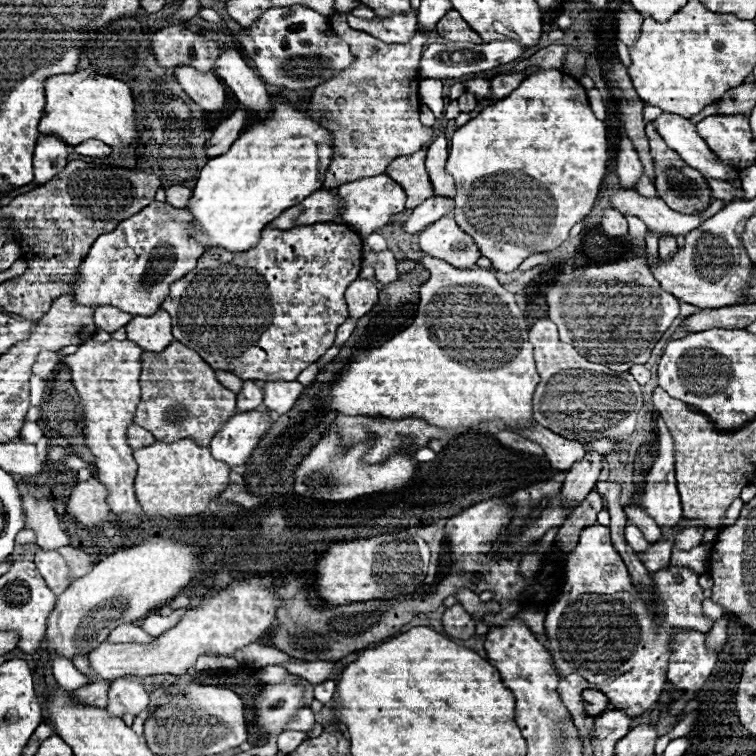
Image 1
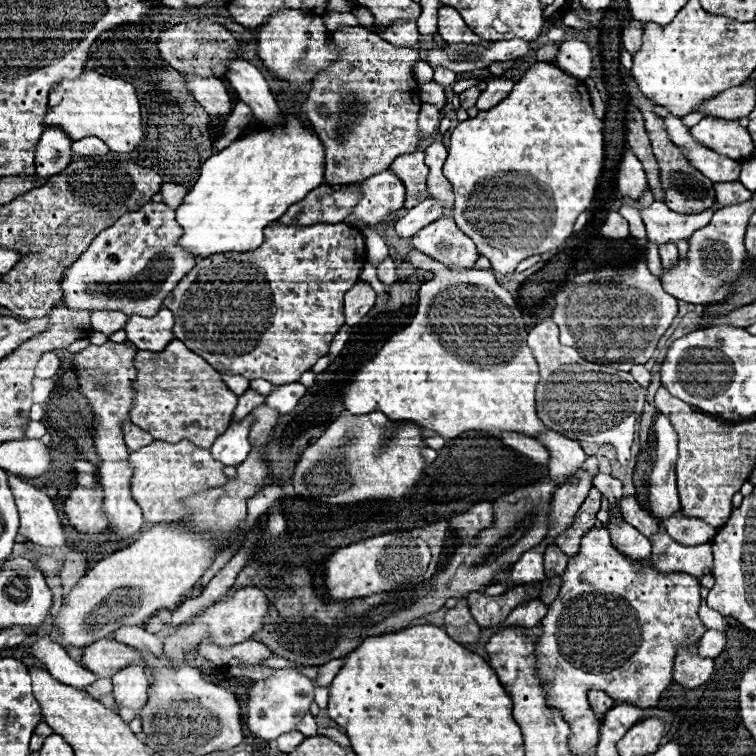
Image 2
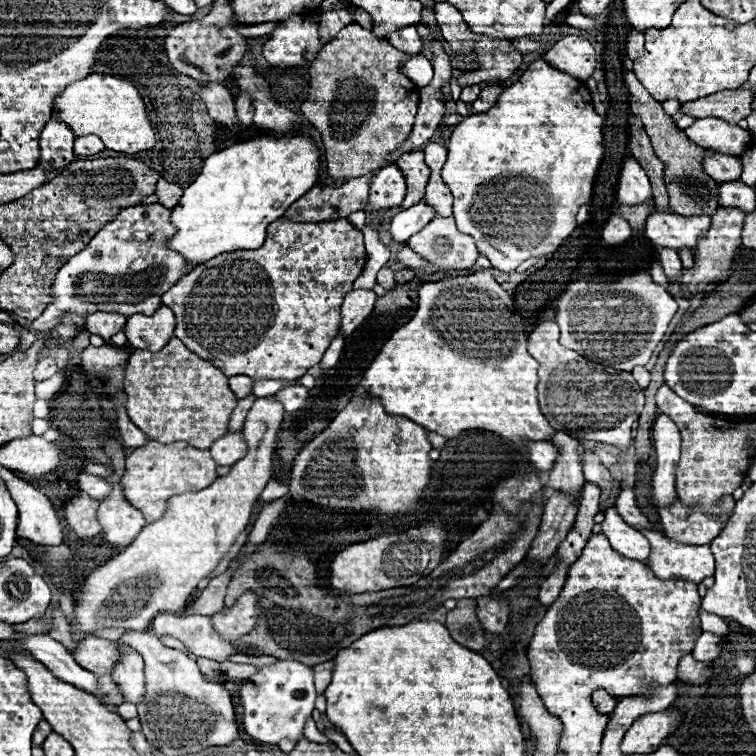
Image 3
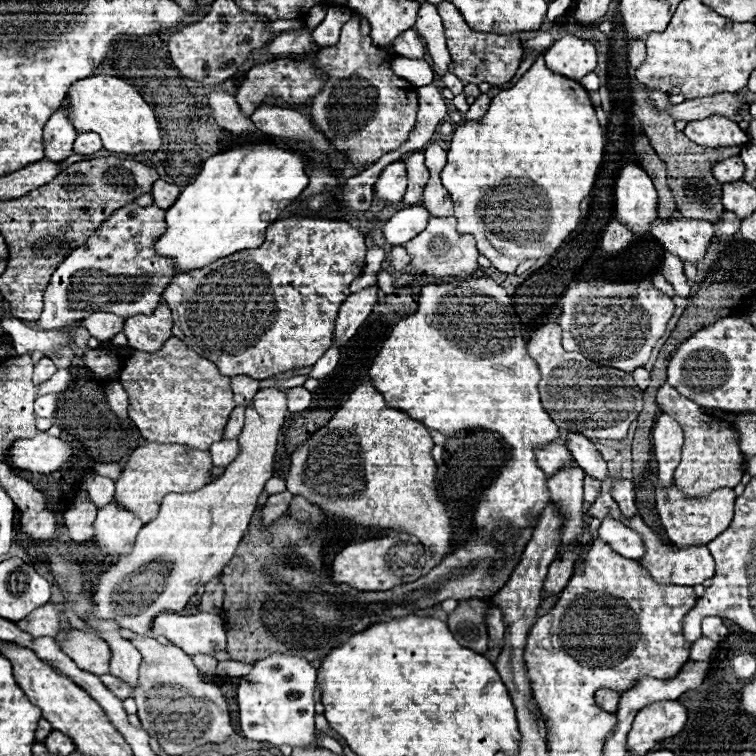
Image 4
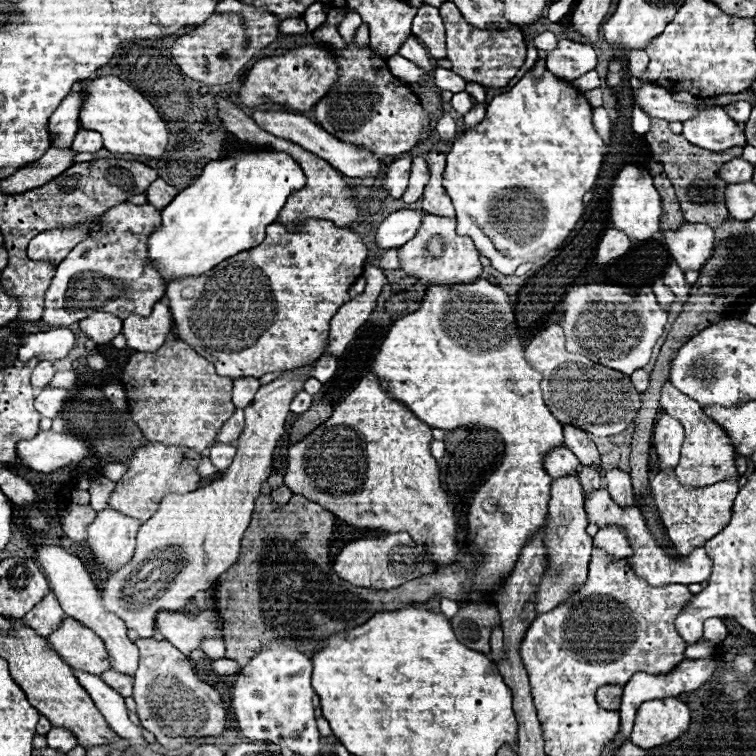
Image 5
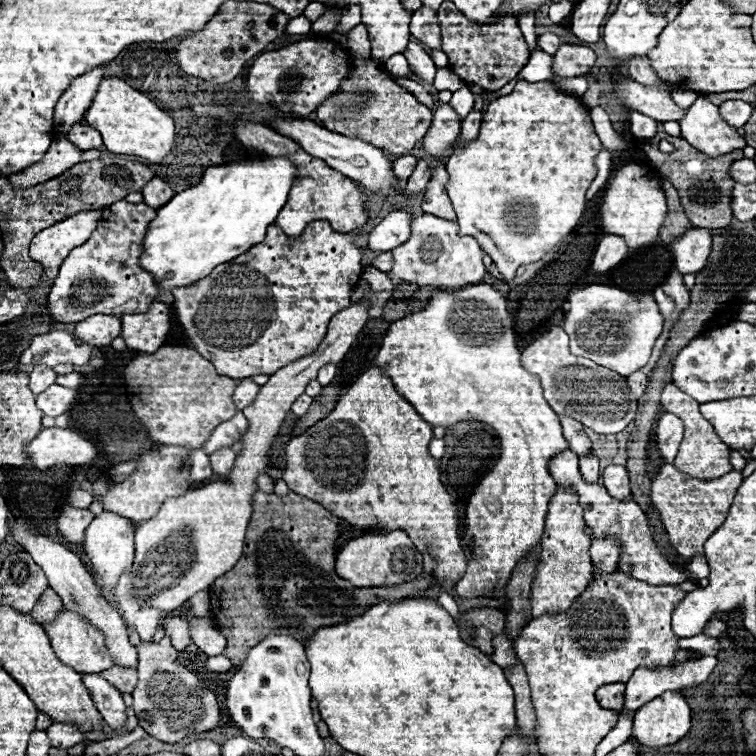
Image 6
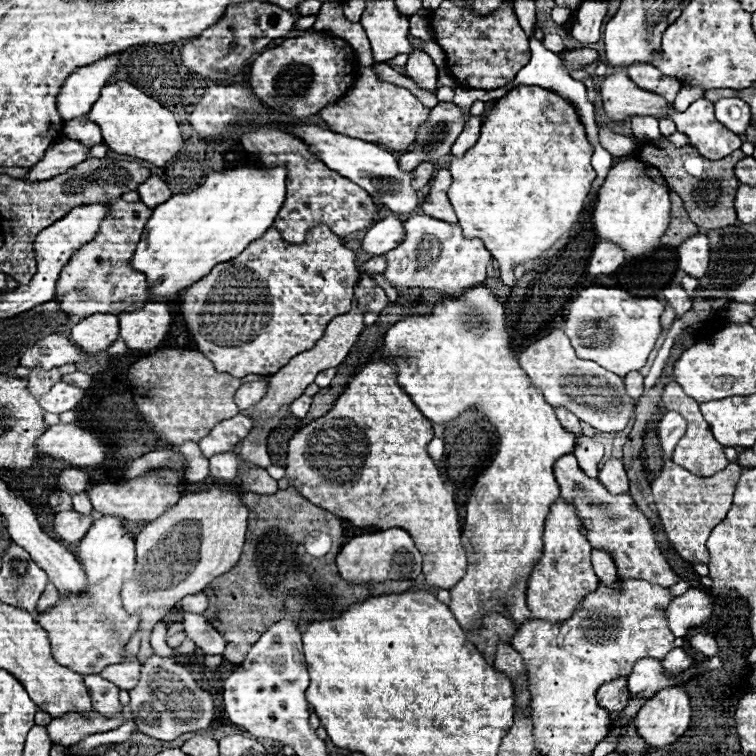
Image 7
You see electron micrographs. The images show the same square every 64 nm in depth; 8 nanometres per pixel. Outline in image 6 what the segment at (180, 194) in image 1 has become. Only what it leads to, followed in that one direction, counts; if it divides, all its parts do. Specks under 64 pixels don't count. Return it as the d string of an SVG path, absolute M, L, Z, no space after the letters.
M152 178L144 188L142 188L142 194L144 194L144 202L152 208L160 208L164 206L166 202L170 202L174 198L174 190L162 180L162 178Z

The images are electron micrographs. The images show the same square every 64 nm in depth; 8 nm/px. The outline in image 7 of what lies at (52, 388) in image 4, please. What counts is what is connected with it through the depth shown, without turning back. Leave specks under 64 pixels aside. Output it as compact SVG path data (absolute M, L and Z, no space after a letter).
M72 372L72 374L66 374L66 376L62 378L62 382L68 382L68 384L72 384L72 386L80 386L80 388L84 388L84 390L92 386L90 374L84 374L84 372Z

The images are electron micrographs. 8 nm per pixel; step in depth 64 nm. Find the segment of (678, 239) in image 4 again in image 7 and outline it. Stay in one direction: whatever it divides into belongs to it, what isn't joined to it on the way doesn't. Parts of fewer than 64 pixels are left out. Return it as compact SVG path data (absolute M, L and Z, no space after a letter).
M694 234L692 238L684 240L678 248L678 269L686 272L688 276L702 278L708 268L708 236Z

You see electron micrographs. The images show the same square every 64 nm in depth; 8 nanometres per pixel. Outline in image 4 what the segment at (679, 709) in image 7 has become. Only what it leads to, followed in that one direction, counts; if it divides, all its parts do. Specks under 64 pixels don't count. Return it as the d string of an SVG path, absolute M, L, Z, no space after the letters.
M676 700L642 708L628 732L626 750L634 754L650 752L662 740L676 736L684 728L686 718L686 708Z

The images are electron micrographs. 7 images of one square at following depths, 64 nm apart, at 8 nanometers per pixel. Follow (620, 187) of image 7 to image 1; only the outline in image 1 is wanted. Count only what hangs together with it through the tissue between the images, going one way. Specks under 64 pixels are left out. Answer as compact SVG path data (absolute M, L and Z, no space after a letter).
M622 132L620 134L620 144L618 144L618 158L616 158L616 172L620 178L622 188L634 190L640 174L642 174L642 164L640 158L630 142L630 138Z

